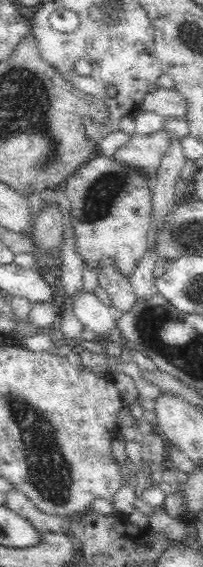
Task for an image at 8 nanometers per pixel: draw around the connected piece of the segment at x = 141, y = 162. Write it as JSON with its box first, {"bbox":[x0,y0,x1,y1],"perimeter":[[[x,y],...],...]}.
{"bbox":[112,128,182,178],"perimeter":[[[165,128],[154,132],[154,134],[138,134],[135,132],[131,135],[130,142],[119,148],[112,157],[119,162],[137,166],[149,178],[154,178],[170,143],[174,139],[180,140],[180,138],[182,137],[165,130]]]}

